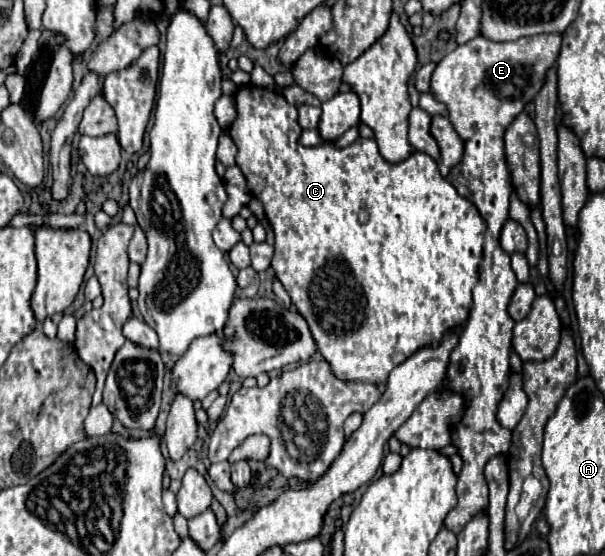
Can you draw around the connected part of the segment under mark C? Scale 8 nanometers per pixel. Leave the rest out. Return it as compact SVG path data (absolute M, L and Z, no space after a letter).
M252 83L240 85L234 93L236 101L236 119L224 129L234 145L238 147L236 155L236 165L242 169L248 191L252 197L260 199L264 205L266 219L270 221L274 229L274 259L272 259L272 269L276 271L278 279L282 281L284 289L288 291L292 303L296 305L298 313L308 321L310 331L316 339L318 351L324 355L324 359L330 363L332 371L336 377L344 381L370 381L370 383L384 383L388 379L388 373L406 361L414 351L426 345L436 345L442 335L450 327L462 327L462 323L468 319L468 311L472 307L472 287L476 283L476 267L480 263L482 255L482 241L486 233L486 223L468 203L468 199L460 197L458 191L448 183L440 171L438 163L422 151L412 151L412 155L400 163L388 163L380 151L376 139L364 139L358 137L352 145L348 147L336 147L336 145L320 145L320 147L304 147L300 143L302 127L298 125L298 109L288 105L288 101L270 89L256 87Z

